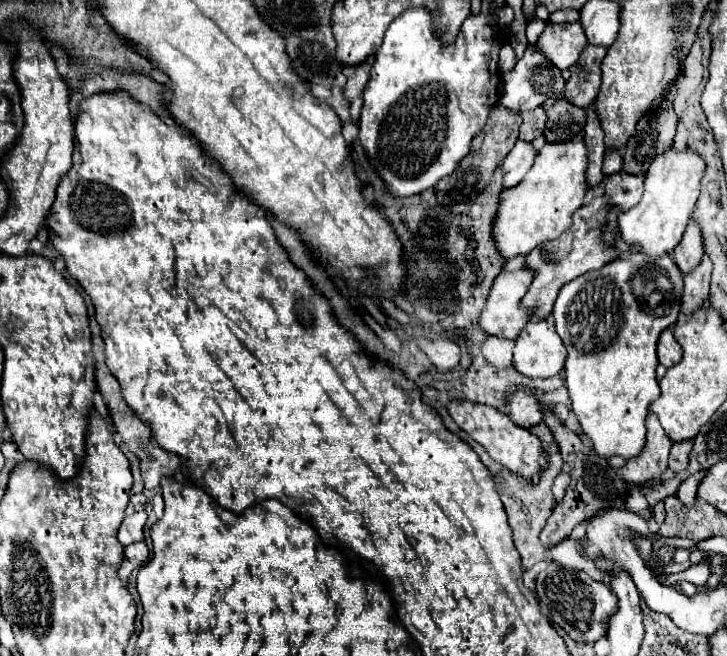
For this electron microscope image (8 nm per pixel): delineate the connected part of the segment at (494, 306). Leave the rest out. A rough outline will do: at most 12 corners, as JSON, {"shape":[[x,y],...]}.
{"shape":[[529,269],[497,275],[479,327],[515,339],[533,319],[519,307]]}

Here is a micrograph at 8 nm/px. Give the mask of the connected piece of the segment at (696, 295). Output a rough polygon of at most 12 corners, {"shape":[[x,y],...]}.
{"shape":[[711,261],[685,275],[681,313],[691,315],[709,297]]}

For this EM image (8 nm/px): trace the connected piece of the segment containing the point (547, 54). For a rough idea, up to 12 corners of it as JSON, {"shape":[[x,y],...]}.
{"shape":[[547,23],[533,49],[563,71],[587,41],[579,23]]}

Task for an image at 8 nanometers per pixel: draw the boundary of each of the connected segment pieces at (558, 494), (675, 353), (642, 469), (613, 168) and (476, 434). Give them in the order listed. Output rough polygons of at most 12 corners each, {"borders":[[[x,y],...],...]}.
{"borders":[[[567,469],[557,475],[553,483],[555,501],[563,499],[569,485]],[[673,329],[657,343],[659,363],[673,367],[681,361],[681,347]],[[653,413],[647,443],[619,479],[631,485],[659,481],[667,471],[671,439]],[[619,151],[605,155],[603,173],[613,175],[621,171]],[[451,399],[447,411],[511,473],[541,471],[541,441],[505,413]]]}

